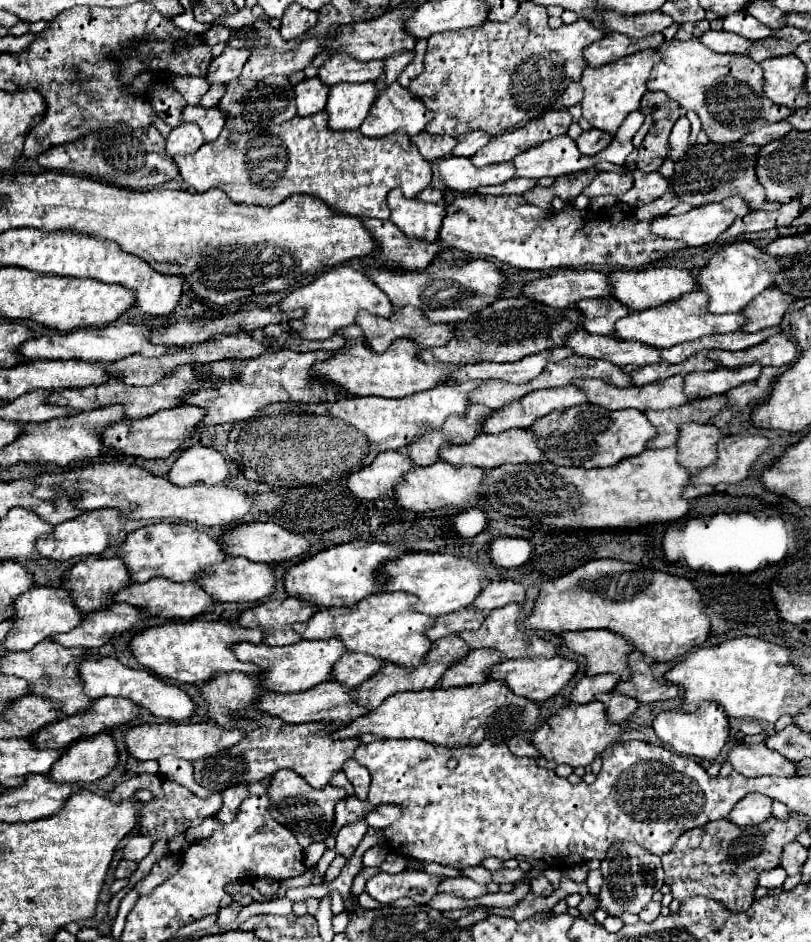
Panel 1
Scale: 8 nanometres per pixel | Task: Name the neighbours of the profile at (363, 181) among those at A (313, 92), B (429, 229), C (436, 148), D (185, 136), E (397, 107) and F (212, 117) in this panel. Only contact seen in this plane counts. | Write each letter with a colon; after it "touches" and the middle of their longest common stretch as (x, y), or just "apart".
A: touches (310, 115)
B: touches (402, 193)
C: touches (419, 151)
D: touches (192, 152)
E: touches (386, 134)
F: touches (216, 138)

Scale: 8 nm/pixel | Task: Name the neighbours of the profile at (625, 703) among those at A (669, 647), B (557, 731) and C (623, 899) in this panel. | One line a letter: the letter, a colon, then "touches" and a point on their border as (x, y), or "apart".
A: apart
B: touches (606, 714)
C: apart

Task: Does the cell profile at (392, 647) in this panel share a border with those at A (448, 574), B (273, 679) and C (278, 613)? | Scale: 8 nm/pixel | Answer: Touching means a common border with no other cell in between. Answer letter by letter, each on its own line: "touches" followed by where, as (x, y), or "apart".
A: touches (414, 604)
B: touches (328, 639)
C: touches (302, 621)

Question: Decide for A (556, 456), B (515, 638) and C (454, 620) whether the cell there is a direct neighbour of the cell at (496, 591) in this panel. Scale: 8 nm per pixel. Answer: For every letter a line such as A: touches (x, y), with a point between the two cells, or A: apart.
A: apart
B: touches (504, 606)
C: touches (477, 609)

